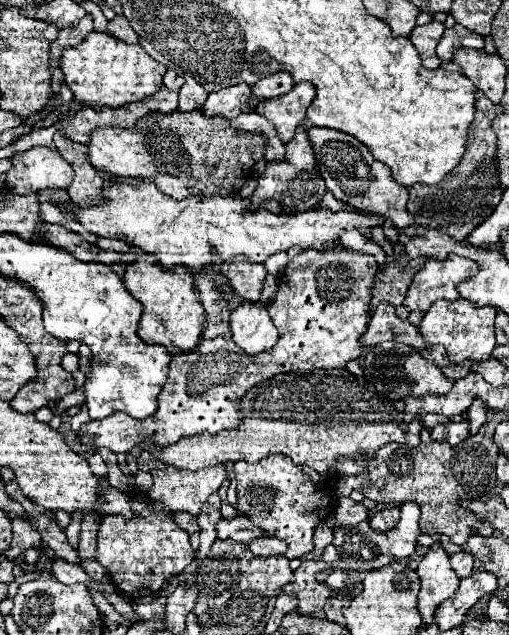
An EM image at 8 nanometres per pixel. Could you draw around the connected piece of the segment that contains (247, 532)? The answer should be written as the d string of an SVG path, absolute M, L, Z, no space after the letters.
M237 515L231 521L221 519L215 529L219 537L231 537L233 541L241 541L241 543L251 543L259 537L265 537L265 531L257 531L257 527L253 527L253 523L245 519L245 515Z

